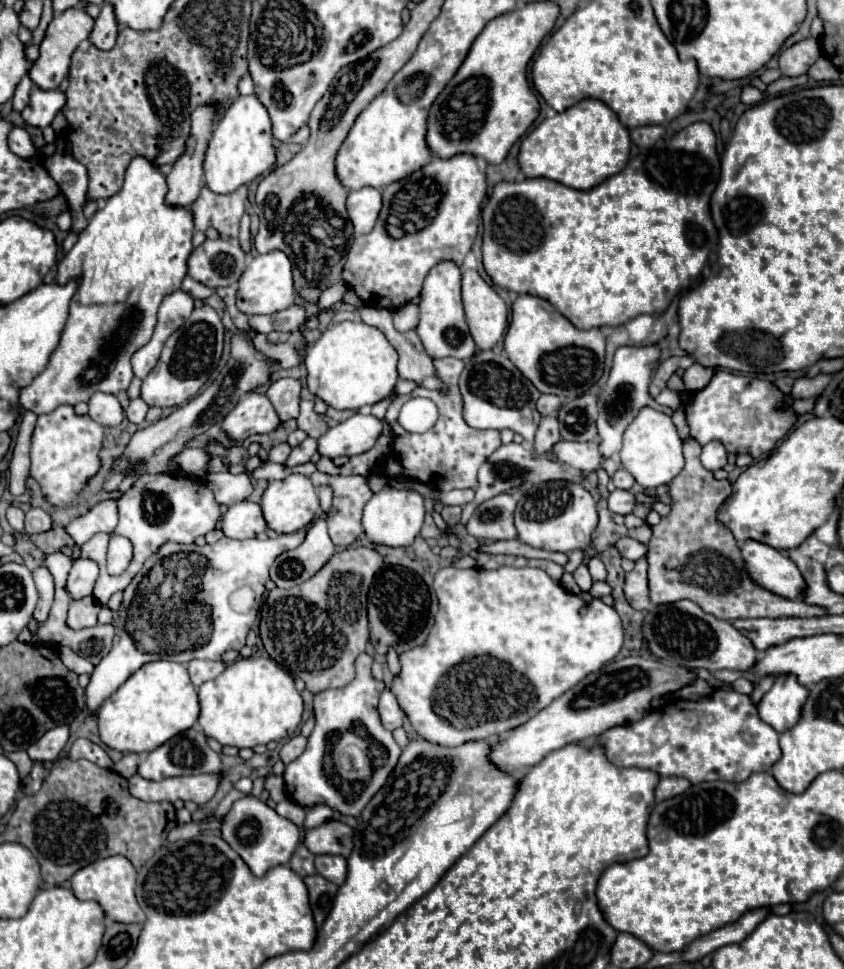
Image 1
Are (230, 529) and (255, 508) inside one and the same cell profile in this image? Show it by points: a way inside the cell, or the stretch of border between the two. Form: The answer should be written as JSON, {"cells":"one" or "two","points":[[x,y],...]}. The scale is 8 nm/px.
{"cells":"one","points":[[242,516]]}

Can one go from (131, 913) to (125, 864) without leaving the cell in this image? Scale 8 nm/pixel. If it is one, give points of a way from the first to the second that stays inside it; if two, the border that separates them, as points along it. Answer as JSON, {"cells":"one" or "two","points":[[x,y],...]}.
{"cells":"one","points":[[123,904]]}

